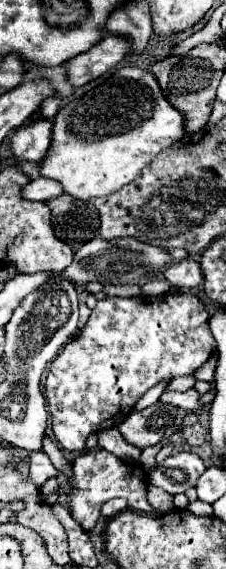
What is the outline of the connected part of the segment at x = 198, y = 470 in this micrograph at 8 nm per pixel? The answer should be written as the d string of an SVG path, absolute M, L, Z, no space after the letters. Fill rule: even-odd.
M179 452L163 460L151 474L149 482L153 486L163 488L169 494L185 492L187 488L195 486L197 478L205 472L203 460L193 452Z

